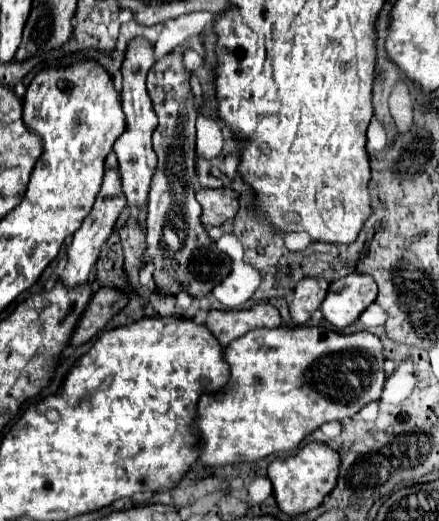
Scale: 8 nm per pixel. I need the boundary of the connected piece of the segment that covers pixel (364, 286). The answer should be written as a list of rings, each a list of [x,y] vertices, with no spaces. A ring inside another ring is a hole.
[[[350,273],[330,283],[330,291],[320,309],[332,327],[344,329],[354,323],[370,303],[374,303],[376,295],[378,287],[370,275]]]

